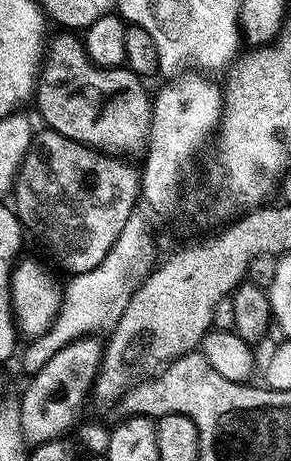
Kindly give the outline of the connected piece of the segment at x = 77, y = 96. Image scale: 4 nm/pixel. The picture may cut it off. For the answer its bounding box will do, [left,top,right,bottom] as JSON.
[36,33,152,156]

